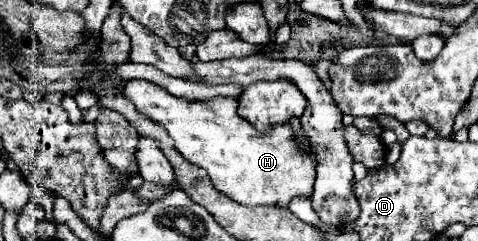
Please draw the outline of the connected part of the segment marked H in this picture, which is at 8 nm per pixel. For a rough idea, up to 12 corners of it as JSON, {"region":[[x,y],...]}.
{"region":[[147,80],[125,96],[243,206],[309,198],[315,156],[259,132],[235,98],[189,102]]}

